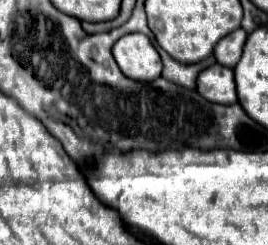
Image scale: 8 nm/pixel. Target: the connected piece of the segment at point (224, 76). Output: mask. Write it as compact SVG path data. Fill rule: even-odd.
M213 64L205 68L197 78L197 92L203 94L203 98L207 98L209 102L235 104L237 90L233 80L233 70L221 64Z

